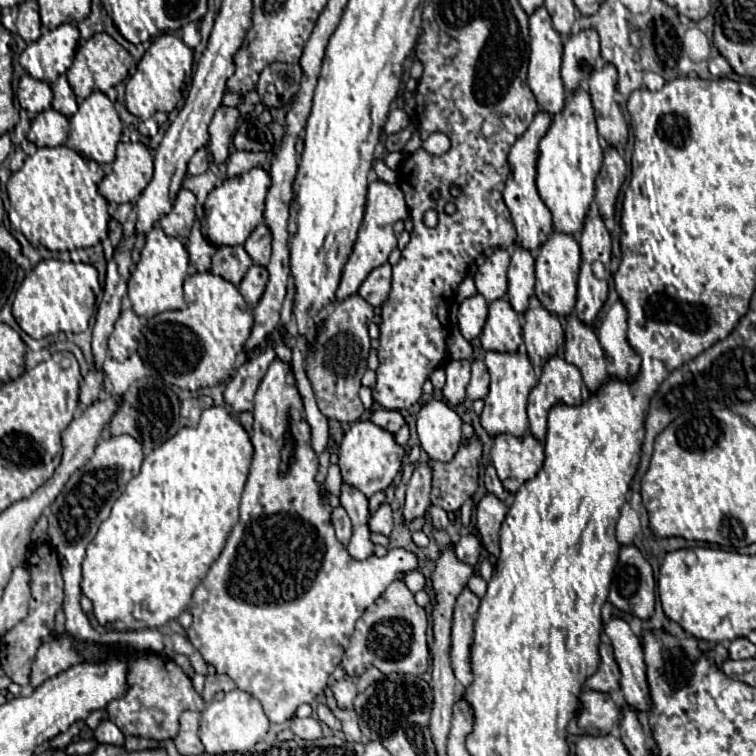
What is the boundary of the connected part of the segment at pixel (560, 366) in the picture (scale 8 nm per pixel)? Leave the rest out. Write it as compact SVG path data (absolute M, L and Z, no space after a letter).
M552 356L542 366L542 374L538 378L538 384L530 390L528 396L528 420L530 420L530 432L544 442L546 436L546 418L548 410L556 402L564 404L580 404L582 388L582 374L580 370L566 362L560 356Z

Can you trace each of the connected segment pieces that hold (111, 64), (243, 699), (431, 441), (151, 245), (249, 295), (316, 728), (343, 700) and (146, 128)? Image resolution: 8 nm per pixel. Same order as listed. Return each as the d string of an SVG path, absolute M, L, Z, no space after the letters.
M102 32L102 34L94 34L90 40L82 42L82 46L78 48L78 52L74 56L70 70L66 72L66 76L68 76L68 82L74 90L74 94L78 98L88 98L94 90L106 92L108 88L124 81L124 78L129 76L129 70L133 63L134 59L130 53L118 44L112 36Z
M236 688L236 690L228 692L222 700L212 700L202 710L200 740L208 754L252 750L260 740L264 740L266 732L268 732L268 718L264 714L260 702L256 702L256 698L252 698L244 690Z
M432 398L420 408L416 416L416 428L420 446L430 460L448 462L456 454L462 440L460 426L460 416L442 400Z
M154 226L146 234L146 242L140 250L140 260L136 262L136 268L128 282L128 296L132 302L132 310L138 316L152 318L166 310L180 310L186 306L182 282L188 274L188 250L186 246L172 236L166 236L160 226Z
M256 264L242 278L238 290L250 308L254 308L258 304L264 288L266 288L266 282L268 282L268 270L262 266L256 266Z
M294 716L290 720L290 730L302 740L316 740L316 738L322 736L322 728L314 718L298 718L298 716Z
M350 678L336 680L336 682L332 684L332 692L334 692L340 708L352 708L352 700L354 700L354 696L358 694L356 684L354 684Z
M152 116L148 120L141 122L137 129L140 134L144 136L152 137L158 133L159 128L160 127L155 117Z

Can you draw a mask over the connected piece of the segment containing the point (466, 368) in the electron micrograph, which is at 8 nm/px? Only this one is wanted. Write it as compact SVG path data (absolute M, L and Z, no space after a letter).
M450 360L446 366L446 386L442 392L452 406L464 400L468 380L470 380L470 360Z

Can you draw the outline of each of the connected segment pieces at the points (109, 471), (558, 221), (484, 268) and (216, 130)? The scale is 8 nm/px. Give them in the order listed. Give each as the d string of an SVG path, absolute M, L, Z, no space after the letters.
M112 436L110 440L102 440L94 456L88 464L84 464L80 470L76 470L70 480L66 482L62 494L56 498L56 502L50 506L54 520L48 522L48 534L52 548L58 552L60 566L62 566L62 578L64 578L64 614L66 614L66 632L74 638L86 640L86 642L98 642L99 644L122 643L134 644L138 650L150 650L150 652L162 652L164 650L164 636L158 630L140 630L140 632L118 632L110 630L105 634L98 634L88 616L84 614L80 606L82 590L82 572L80 564L84 560L84 552L88 542L96 536L96 530L104 518L108 518L112 502L124 492L126 484L140 472L142 464L142 446L132 436Z
M576 88L564 110L552 118L552 124L538 144L536 186L540 198L550 208L554 228L566 234L576 234L594 200L594 180L602 166L602 146L596 134L594 108L586 90Z
M496 250L492 256L486 258L486 262L474 274L476 288L488 302L506 296L508 262L510 262L508 252L506 250Z
M220 106L212 118L208 152L216 164L222 164L228 160L228 154L230 154L228 146L232 144L232 136L236 132L236 120L238 120L238 110L226 108L226 106Z

